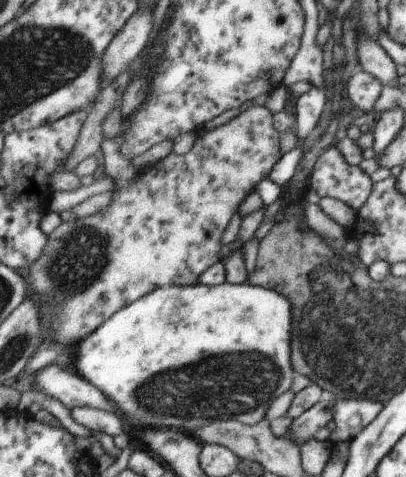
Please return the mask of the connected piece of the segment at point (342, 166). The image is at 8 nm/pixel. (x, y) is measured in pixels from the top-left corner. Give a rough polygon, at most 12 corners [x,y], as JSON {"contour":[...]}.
{"contour":[[336,147],[319,156],[307,180],[318,196],[356,213],[373,186],[369,171]]}

